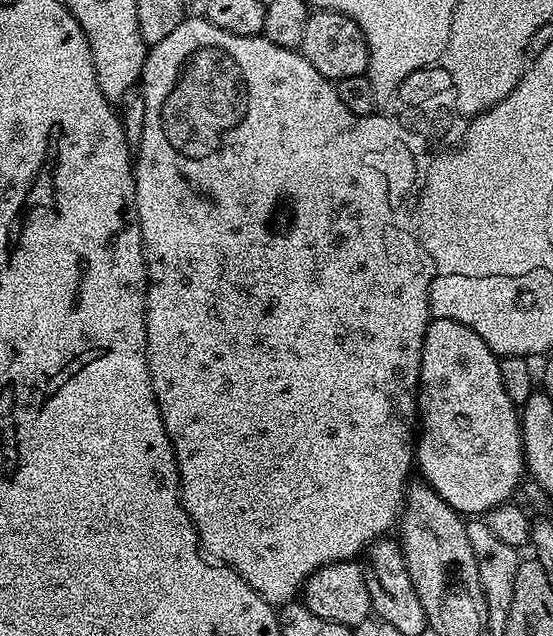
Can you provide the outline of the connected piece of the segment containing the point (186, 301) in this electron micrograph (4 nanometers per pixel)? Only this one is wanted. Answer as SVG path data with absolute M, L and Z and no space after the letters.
M186 16L186 17L185 17L185 18L184 18L184 20L182 20L182 21L181 21L181 23L180 23L180 24L179 24L179 28L175 28L175 32L170 32L170 33L169 33L169 35L167 35L167 37L165 37L165 38L164 38L164 39L163 39L163 40L159 40L159 44L155 44L155 45L154 45L154 46L150 46L150 47L148 47L148 50L147 50L147 53L146 53L146 56L145 56L145 67L144 67L144 68L143 68L143 72L142 72L142 73L141 73L141 80L140 80L140 83L139 83L139 90L140 90L140 93L141 93L141 94L143 94L143 95L144 95L144 97L145 97L145 102L146 102L146 116L145 116L145 117L143 117L143 138L142 138L142 143L141 143L141 144L139 144L139 148L138 148L138 150L137 150L137 152L136 152L136 153L135 153L135 189L134 189L134 192L133 192L133 201L134 201L134 202L136 202L136 203L137 203L137 219L138 219L138 220L139 220L139 228L140 228L140 229L141 229L141 243L142 243L142 244L143 244L143 248L144 248L144 249L145 249L145 272L146 272L146 275L147 275L147 289L146 289L146 291L145 291L145 354L146 354L146 355L147 355L147 356L148 356L148 358L149 358L149 374L150 374L150 375L151 375L151 377L153 377L153 391L154 391L154 392L155 392L155 396L156 396L156 397L157 397L157 403L158 403L158 404L159 404L159 412L160 412L160 413L161 413L161 419L162 419L162 420L163 420L163 424L164 424L164 425L165 425L165 431L166 431L166 432L167 432L167 436L168 436L168 437L169 437L169 439L170 439L170 440L171 440L171 444L172 444L172 445L173 445L173 455L174 455L174 456L176 456L176 457L177 457L177 473L178 473L178 475L179 475L179 485L180 485L180 487L181 487L181 502L182 502L182 503L183 503L183 504L184 504L184 505L185 505L185 510L186 510L186 511L187 511L187 513L189 513L189 519L190 519L190 520L192 520L192 521L193 521L193 527L194 527L194 528L195 528L195 529L197 529L197 540L198 540L198 543L199 543L199 545L200 545L200 547L201 547L201 549L202 549L202 551L204 551L204 553L205 553L205 554L206 554L206 555L208 555L208 557L209 557L209 558L210 558L210 559L213 559L213 560L216 560L216 561L217 561L217 562L218 562L218 563L221 563L221 564L224 564L224 565L227 565L227 566L232 566L232 567L233 567L233 571L234 571L234 572L235 572L235 573L236 573L236 574L237 574L237 575L239 575L239 576L240 576L240 577L241 577L241 578L242 578L242 579L243 579L243 580L247 580L247 584L248 584L248 585L249 585L249 587L250 587L250 588L252 588L252 589L253 589L253 591L254 591L254 592L255 592L255 593L256 593L256 594L261 594L261 595L263 595L263 596L264 596L264 597L265 597L265 598L266 598L266 600L267 600L267 601L268 601L268 602L271 602L271 603L273 603L273 605L274 605L274 607L277 607L277 608L280 608L280 607L282 607L282 606L284 606L284 605L286 605L286 604L288 604L288 603L290 603L290 602L292 602L292 601L294 601L294 599L296 599L296 598L297 598L297 597L298 597L298 594L299 594L299 591L300 591L300 590L301 590L301 589L302 589L302 587L304 587L304 585L305 585L305 582L306 582L306 580L308 580L308 578L310 578L310 576L311 576L311 575L312 575L312 574L314 574L314 573L315 573L315 572L316 572L316 571L317 571L317 570L318 570L318 569L319 569L319 568L323 568L323 567L324 567L324 566L326 566L326 565L327 565L327 564L331 564L331 563L332 563L332 562L348 562L348 561L350 561L350 560L353 560L353 559L356 559L356 558L357 558L357 557L358 557L358 555L357 555L357 553L359 553L359 552L360 552L360 550L361 550L361 553L362 553L362 552L365 552L365 551L368 551L368 549L369 549L369 546L370 546L370 545L371 545L371 543L372 543L372 542L375 542L375 541L377 541L377 539L379 539L379 538L384 538L384 537L386 537L386 535L388 535L388 534L389 534L389 533L390 533L390 531L389 531L389 529L391 529L391 528L392 528L392 526L393 526L393 529L394 529L394 527L396 527L396 526L397 526L397 525L398 525L398 522L399 522L399 519L400 519L400 517L401 517L401 511L402 511L402 509L403 509L403 507L404 507L404 504L405 504L405 492L406 492L406 489L407 489L407 483L408 483L408 482L409 482L409 481L410 481L410 478L409 478L409 469L411 469L411 468L412 468L412 469L414 469L414 466L415 466L415 446L414 446L414 442L415 442L415 431L416 431L416 430L417 430L417 429L418 429L418 426L419 426L419 407L418 407L418 405L417 405L417 395L418 395L418 393L419 393L419 383L420 383L420 381L421 381L421 357L422 357L422 356L423 356L423 340L424 340L424 339L425 339L425 333L426 333L426 332L427 332L427 328L428 328L428 327L429 327L429 323L430 323L430 321L431 321L431 311L430 311L430 309L429 309L429 289L430 289L430 288L431 288L431 284L432 284L432 283L433 283L433 281L434 281L434 279L435 279L435 278L436 278L436 277L437 277L437 273L436 273L436 272L434 272L434 270L433 270L433 262L436 262L436 258L433 258L433 250L421 250L421 238L425 238L425 234L421 234L421 210L417 210L417 206L421 206L421 202L425 202L425 194L421 194L421 190L425 190L425 182L420 182L420 181L419 181L419 180L417 180L417 179L416 179L416 177L415 177L415 172L416 172L416 171L417 171L417 165L416 165L416 164L415 164L415 160L413 160L413 161L411 161L411 162L409 162L409 161L407 161L407 159L408 159L408 155L406 155L406 151L405 151L405 147L406 147L406 145L405 145L405 144L398 144L398 143L397 143L397 126L391 126L391 120L383 120L383 118L380 118L380 117L378 117L378 116L377 116L377 115L375 115L375 114L356 114L356 113L355 113L355 112L351 112L351 108L347 108L347 104L343 104L343 100L339 100L339 96L338 96L338 95L337 95L337 88L336 88L336 85L334 85L334 83L332 83L332 82L330 82L330 81L329 81L329 79L328 79L328 78L325 78L325 77L324 77L324 76L322 76L322 74L320 74L320 73L319 73L319 72L315 72L315 68L314 68L314 67L313 67L313 65L311 65L311 64L310 64L310 63L309 63L309 62L308 62L308 60L306 60L306 59L305 59L305 55L304 55L304 54L302 54L302 53L300 53L300 52L298 52L298 51L297 51L297 50L288 50L288 49L287 49L287 48L283 48L283 47L282 47L282 46L277 46L277 45L275 45L275 43L273 43L273 41L272 41L272 40L271 40L271 39L269 39L269 38L267 38L267 37L264 37L264 36L235 36L235 35L234 35L234 34L232 34L232 33L231 33L231 32L227 32L227 31L226 31L226 30L224 30L224 29L223 29L223 28L219 28L219 27L218 27L218 26L216 26L216 25L215 25L215 24L211 24L211 23L210 23L210 22L209 22L209 20L208 20L208 18L206 18L206 17L204 17L204 16L198 16L198 18L193 18L193 16Z

